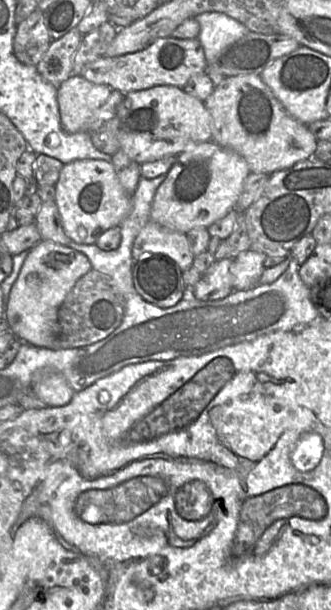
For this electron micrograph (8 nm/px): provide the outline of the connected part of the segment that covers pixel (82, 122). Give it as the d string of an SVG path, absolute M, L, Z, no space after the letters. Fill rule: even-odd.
M71 75L57 88L57 100L62 130L67 133L92 131L96 110L109 98L111 88L88 81L81 75Z

